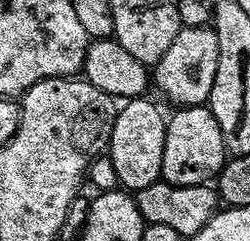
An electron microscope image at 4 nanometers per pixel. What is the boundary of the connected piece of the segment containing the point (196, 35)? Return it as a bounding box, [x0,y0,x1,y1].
[151,26,219,106]

